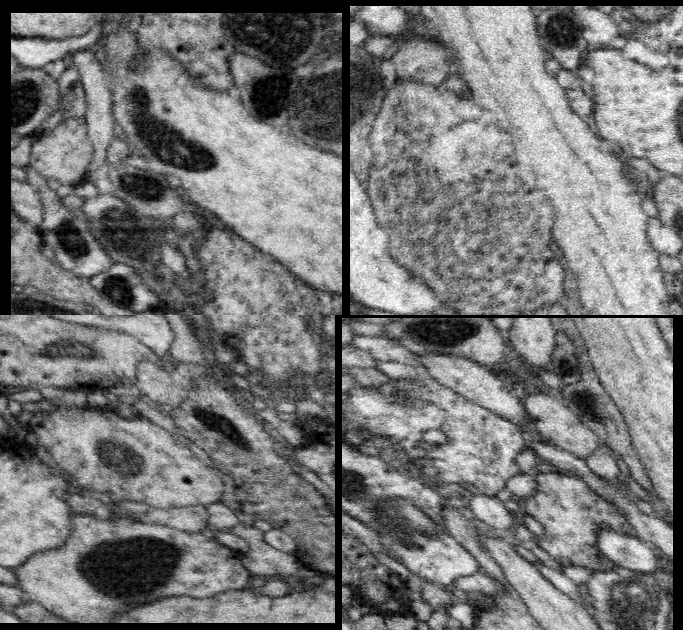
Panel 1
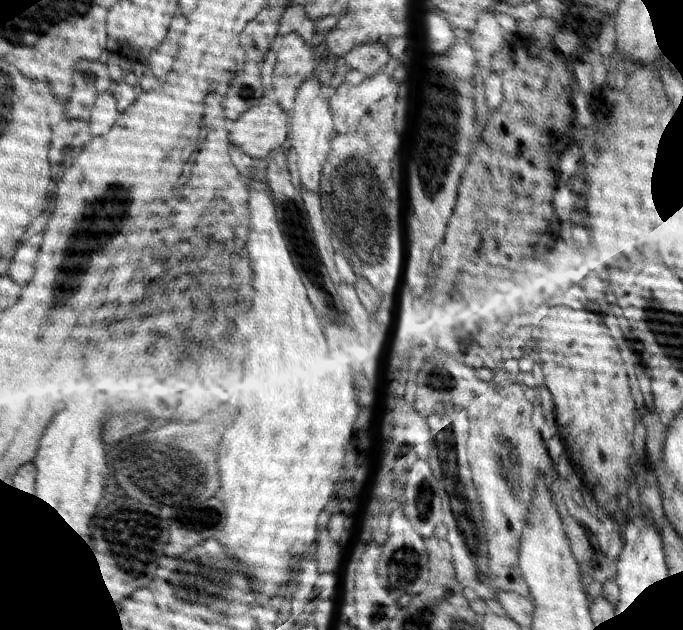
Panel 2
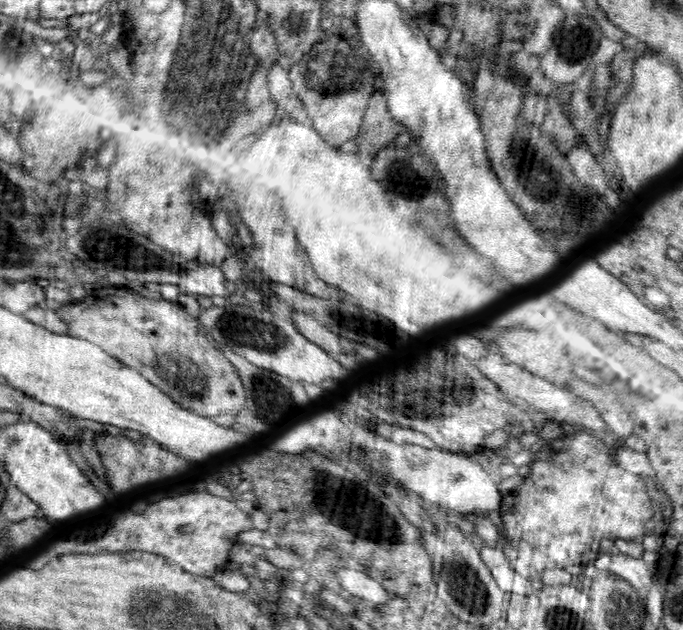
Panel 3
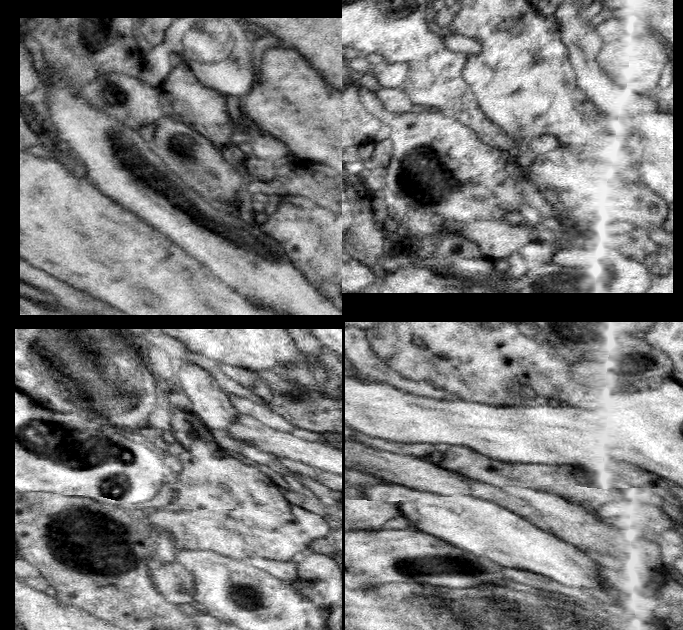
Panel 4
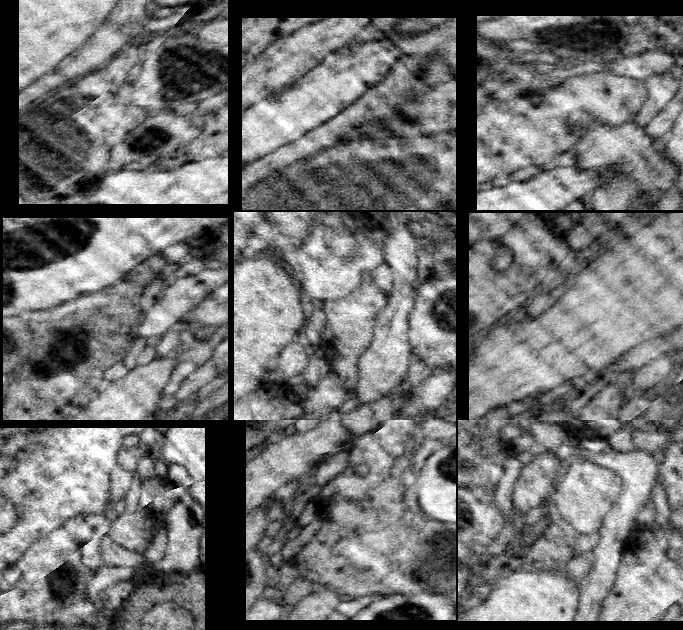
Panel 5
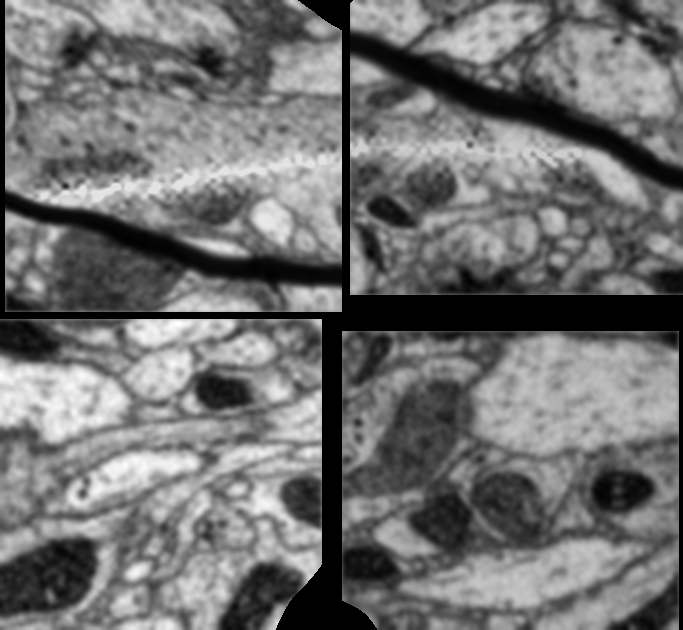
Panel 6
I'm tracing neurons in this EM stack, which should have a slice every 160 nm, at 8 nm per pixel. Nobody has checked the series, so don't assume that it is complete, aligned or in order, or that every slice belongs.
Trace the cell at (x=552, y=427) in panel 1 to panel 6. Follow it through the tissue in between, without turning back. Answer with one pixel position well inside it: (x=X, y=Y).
(x=247, y=347)

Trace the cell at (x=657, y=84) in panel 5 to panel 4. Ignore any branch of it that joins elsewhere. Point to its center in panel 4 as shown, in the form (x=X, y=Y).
(x=354, y=343)

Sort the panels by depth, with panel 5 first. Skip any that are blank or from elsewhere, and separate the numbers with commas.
5, 4, 3, 6, 2, 1

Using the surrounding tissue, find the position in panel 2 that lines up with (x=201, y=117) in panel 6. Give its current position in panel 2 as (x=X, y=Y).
(x=541, y=151)

